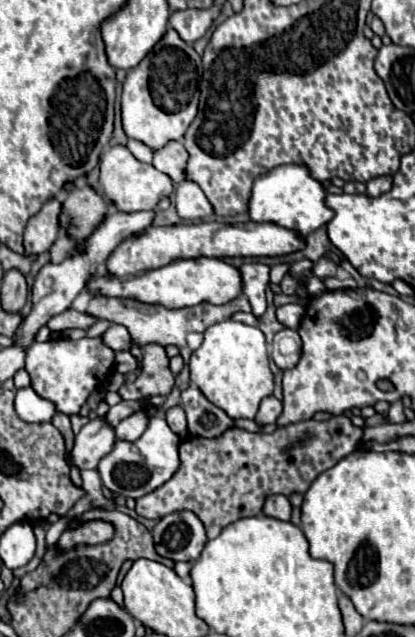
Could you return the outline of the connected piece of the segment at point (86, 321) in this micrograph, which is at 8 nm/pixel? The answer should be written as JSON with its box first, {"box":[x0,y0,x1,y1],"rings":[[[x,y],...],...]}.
{"box":[48,309,96,331],"rings":[[[66,309],[62,315],[54,315],[54,319],[48,321],[48,329],[50,331],[64,331],[64,329],[70,329],[70,327],[80,327],[80,329],[88,329],[96,319],[86,315],[86,313],[80,313],[76,309]]]}

